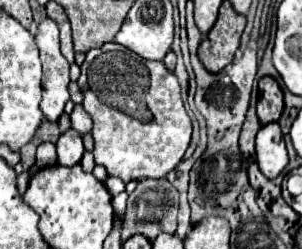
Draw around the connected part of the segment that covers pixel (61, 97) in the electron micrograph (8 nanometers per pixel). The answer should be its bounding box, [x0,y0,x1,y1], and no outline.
[36,20,70,120]

